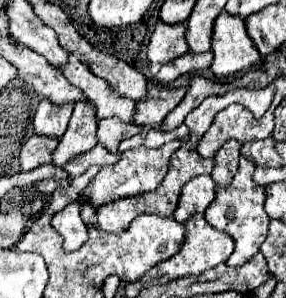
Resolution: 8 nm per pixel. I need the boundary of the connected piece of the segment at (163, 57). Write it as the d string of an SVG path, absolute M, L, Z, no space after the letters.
M156 23L150 43L148 43L148 61L152 65L156 63L170 63L172 59L180 57L186 53L186 41L184 41L184 31L186 27L180 25L166 25L166 23Z

